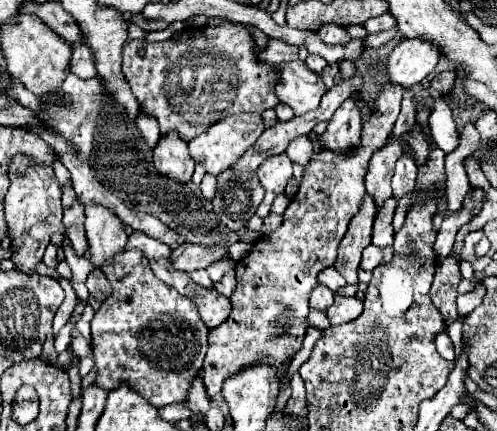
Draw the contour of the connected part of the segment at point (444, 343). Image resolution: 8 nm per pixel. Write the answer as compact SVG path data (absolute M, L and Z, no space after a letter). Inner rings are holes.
M440 332L438 336L436 336L436 348L438 348L438 354L442 356L442 358L446 358L446 360L454 360L454 344L452 344L452 340L450 340L450 336L446 334L446 332Z

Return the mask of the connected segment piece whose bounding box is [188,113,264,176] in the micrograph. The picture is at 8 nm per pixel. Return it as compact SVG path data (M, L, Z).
M241 113L232 115L230 118L224 118L216 124L212 124L212 128L208 128L208 132L196 136L194 140L188 142L188 150L190 156L196 164L202 164L204 170L212 176L222 174L232 162L236 162L246 148L250 148L250 144L254 144L254 140L264 132L264 120L260 114Z

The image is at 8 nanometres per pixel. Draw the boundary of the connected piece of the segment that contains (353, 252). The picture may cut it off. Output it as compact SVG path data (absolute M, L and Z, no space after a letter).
M364 196L360 204L360 212L352 218L352 224L348 226L348 236L340 242L340 252L334 268L346 278L348 284L358 284L358 264L362 250L370 244L372 234L372 222L376 216L376 204L370 196Z

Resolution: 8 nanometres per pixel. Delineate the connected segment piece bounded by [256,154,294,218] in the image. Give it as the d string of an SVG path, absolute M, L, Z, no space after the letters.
M276 154L276 156L268 156L256 170L256 176L260 180L260 184L264 186L266 194L264 194L264 200L260 202L256 214L260 218L266 218L270 208L272 208L272 202L278 194L284 192L286 184L290 182L292 178L292 160L286 156L286 154Z

